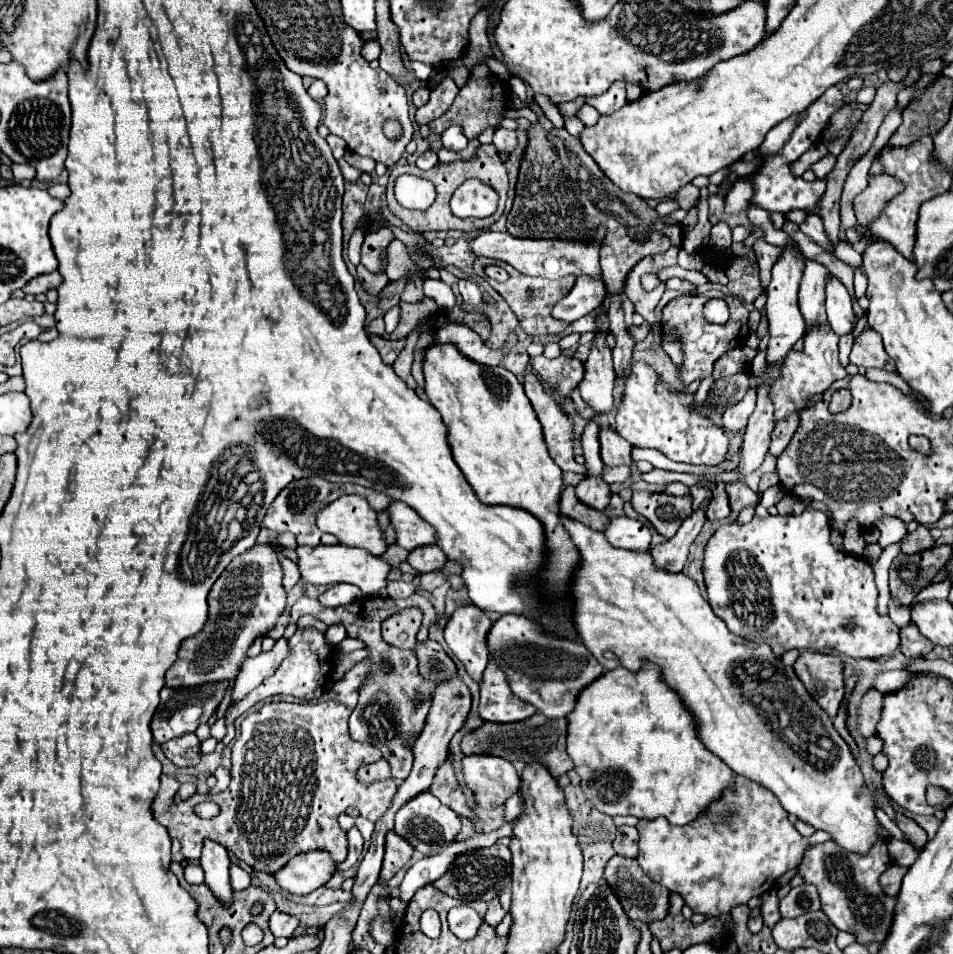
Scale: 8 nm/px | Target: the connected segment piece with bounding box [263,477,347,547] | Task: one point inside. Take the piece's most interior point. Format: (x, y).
(297, 505)

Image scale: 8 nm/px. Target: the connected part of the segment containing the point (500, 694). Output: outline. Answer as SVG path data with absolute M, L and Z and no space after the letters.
M489 659L489 665L483 673L483 683L481 683L479 717L491 723L515 723L535 713L537 709L533 709L533 705L525 703L511 691L507 675L499 669L495 661Z

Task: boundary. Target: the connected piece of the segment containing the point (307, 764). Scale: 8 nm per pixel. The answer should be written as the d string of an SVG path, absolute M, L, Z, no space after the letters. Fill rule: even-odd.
M339 701L327 703L265 703L261 709L249 713L241 723L241 735L237 737L231 753L231 785L223 793L195 793L193 797L173 803L173 797L179 789L179 781L171 775L161 775L161 787L151 803L155 821L159 821L173 839L181 841L183 857L189 863L199 863L203 843L215 841L229 849L237 859L245 861L251 869L263 873L275 873L287 865L299 853L309 849L327 849L335 861L345 861L347 857L347 833L339 827L339 813L347 807L357 807L360 815L369 821L377 821L389 807L389 799L397 791L393 779L381 779L371 785L365 785L357 779L357 771L363 765L371 765L381 759L381 751L371 743L357 743L349 737L347 719L351 709ZM201 801L215 801L221 807L221 813L215 819L199 819L193 813L193 807Z

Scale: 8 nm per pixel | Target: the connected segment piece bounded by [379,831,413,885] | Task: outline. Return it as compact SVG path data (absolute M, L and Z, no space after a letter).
M391 831L387 835L387 845L385 845L385 859L383 859L383 869L381 869L381 877L379 883L387 885L387 881L399 871L403 869L409 859L413 855L413 847L409 845L409 841L405 841L403 837L399 837L395 831Z

